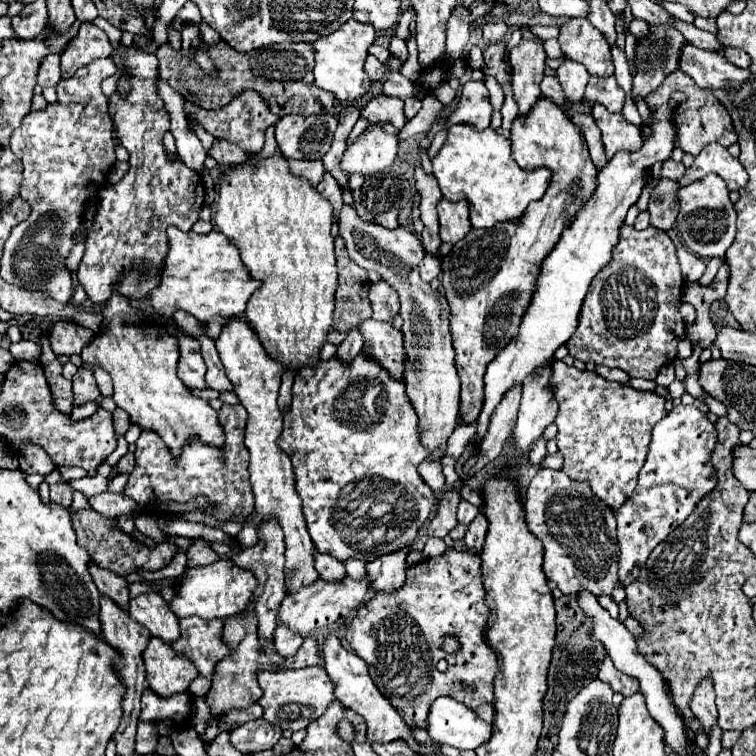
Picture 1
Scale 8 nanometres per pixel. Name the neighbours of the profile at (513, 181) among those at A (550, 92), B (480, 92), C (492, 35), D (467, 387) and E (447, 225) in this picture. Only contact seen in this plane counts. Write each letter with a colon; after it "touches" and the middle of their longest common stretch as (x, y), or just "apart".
A: apart
B: touches (470, 124)
C: apart
D: touches (532, 201)
E: touches (468, 207)

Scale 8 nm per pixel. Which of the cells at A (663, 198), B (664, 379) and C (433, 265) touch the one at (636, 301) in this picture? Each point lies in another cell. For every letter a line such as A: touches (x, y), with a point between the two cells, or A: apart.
A: touches (658, 228)
B: touches (661, 367)
C: apart

